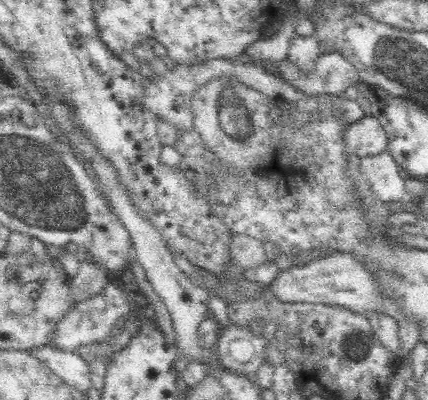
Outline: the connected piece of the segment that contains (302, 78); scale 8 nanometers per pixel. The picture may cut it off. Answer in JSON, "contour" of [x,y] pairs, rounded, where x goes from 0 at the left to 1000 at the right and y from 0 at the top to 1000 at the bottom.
{"contour":[[[752,130],[743,140],[736,165],[724,180],[706,178],[706,170],[682,155],[675,143],[668,143],[652,155],[626,150],[610,160],[610,165],[638,193],[645,193],[664,208],[678,210],[682,218],[692,220],[692,228],[720,240],[762,230],[785,248],[808,248],[818,233],[839,223],[846,210],[839,193],[832,188],[827,170],[799,138],[785,130]]]}

